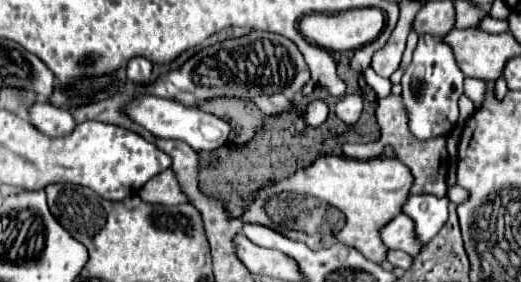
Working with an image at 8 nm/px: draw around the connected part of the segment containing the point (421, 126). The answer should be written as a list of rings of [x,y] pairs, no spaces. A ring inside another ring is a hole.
[[[424,34],[418,40],[414,58],[402,78],[402,102],[410,114],[410,130],[420,140],[434,136],[448,136],[458,120],[458,98],[462,96],[460,68],[456,64],[452,48],[436,36]]]

